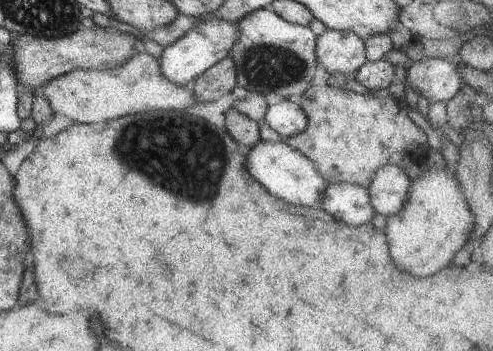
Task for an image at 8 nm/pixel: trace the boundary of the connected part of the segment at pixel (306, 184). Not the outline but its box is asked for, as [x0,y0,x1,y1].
[247,140,329,205]

